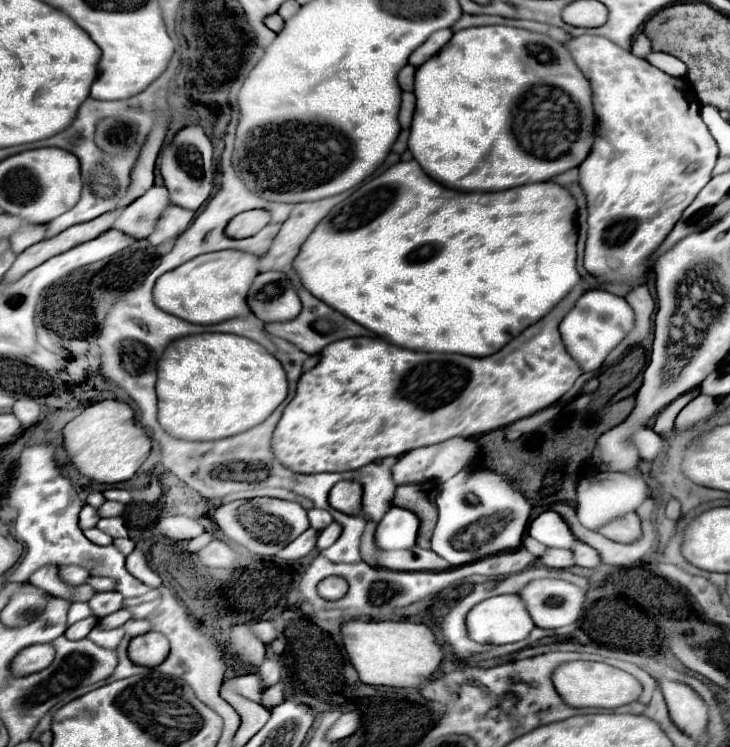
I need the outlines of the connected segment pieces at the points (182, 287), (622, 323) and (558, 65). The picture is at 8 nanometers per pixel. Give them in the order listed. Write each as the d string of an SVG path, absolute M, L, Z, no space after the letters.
M240 250L202 254L162 274L154 286L154 302L160 310L192 324L218 324L230 318L248 316L250 308L246 304L246 294L258 274L258 256Z
M604 289L589 290L582 294L574 308L560 322L560 334L566 344L566 350L574 360L578 360L584 372L600 370L606 356L626 338L626 334L630 334L632 328L634 328L634 310L626 304L623 297Z
M510 26L466 28L416 70L416 112L408 150L436 182L462 192L500 192L530 182L546 182L580 166L592 144L596 116L592 88L558 40Z

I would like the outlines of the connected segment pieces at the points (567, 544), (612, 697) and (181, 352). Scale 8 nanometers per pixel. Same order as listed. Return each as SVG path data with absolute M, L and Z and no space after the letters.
M554 510L542 512L530 524L528 534L532 538L536 538L538 542L550 546L550 548L568 548L568 550L572 550L572 546L580 542L578 538L574 538L574 532L566 524L566 520Z
M566 662L556 668L554 686L562 700L574 708L618 708L636 702L642 694L642 684L628 672L602 662Z
M194 334L194 336L186 336L186 338L178 338L174 342L170 342L170 346L164 350L162 354L162 366L158 362L158 382L156 382L156 392L158 392L158 422L160 426L174 438L180 440L220 440L220 438L230 438L236 434L242 434L258 424L262 424L288 396L288 380L286 380L286 372L282 368L282 364L268 354L260 344L236 336L236 334Z

